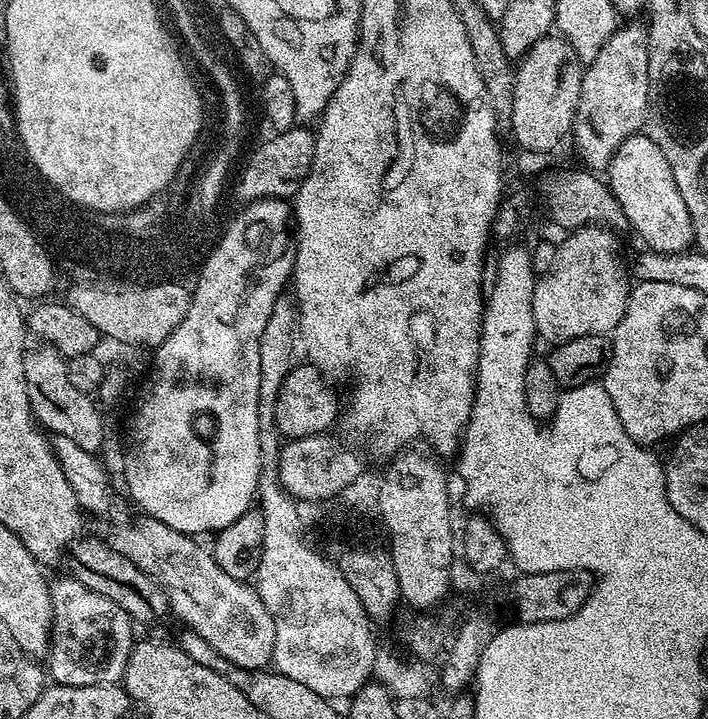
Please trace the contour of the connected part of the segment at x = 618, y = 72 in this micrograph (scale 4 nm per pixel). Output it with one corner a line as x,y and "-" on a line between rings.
624,22
602,46
598,58
583,69
578,110
572,123
571,143
576,143
579,162
589,172
600,174
607,169
618,146
626,138
637,135
648,117
650,94
650,58
648,29
640,22

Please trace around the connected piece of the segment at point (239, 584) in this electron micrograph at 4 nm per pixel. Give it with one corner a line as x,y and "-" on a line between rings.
140,518
137,524
120,524
106,533
108,545
118,554
130,558
138,570
142,570
166,594
171,615
177,616
184,623
185,629
202,634
222,658
234,662
234,666
245,668
251,672
264,670
272,663
274,650
274,621
270,618
268,610
262,604
259,594
251,583
235,580
218,566
213,553
199,544
199,539
193,538
189,533
179,532
162,522
151,518

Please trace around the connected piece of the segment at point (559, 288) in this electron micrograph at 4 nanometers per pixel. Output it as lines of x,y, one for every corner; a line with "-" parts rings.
603,226
577,228
564,237
550,274
539,277
534,286
531,323
536,323
536,332
542,339
551,342
615,332
630,291
630,272
624,269
617,237

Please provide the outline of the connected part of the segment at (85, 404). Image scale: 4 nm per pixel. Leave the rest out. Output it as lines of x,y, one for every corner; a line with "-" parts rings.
43,342
35,346
37,348
29,347
25,351
24,373
26,394
30,398
36,423
52,436
66,434
66,438
82,446
82,450
99,453
104,444
104,416
96,409
97,401
89,393
78,390
78,386
70,383
68,360
55,346

